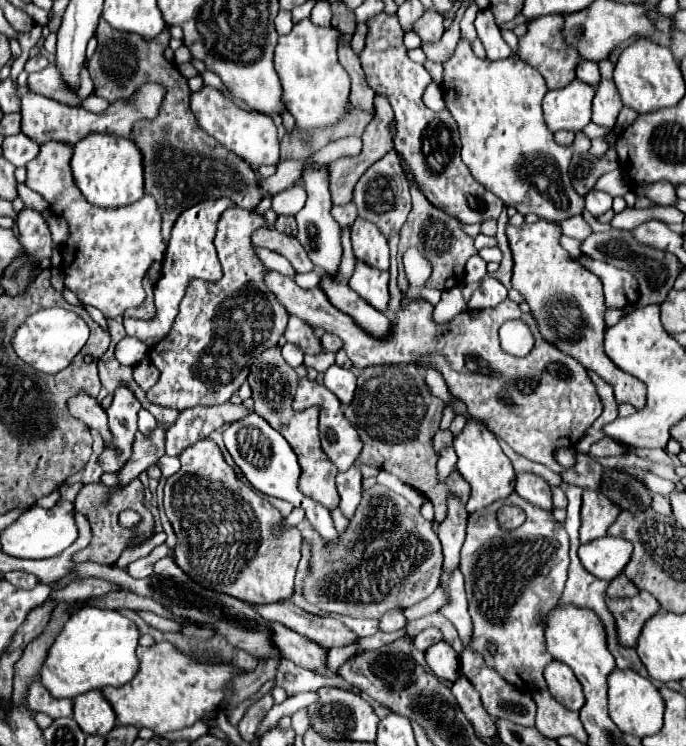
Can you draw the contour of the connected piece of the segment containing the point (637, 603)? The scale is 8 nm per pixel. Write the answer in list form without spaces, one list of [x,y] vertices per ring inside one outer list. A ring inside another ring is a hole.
[[[639,592],[633,598],[617,598],[617,600],[605,596],[605,604],[607,604],[607,610],[615,618],[619,644],[627,646],[627,648],[637,644],[637,638],[641,634],[643,624],[653,614],[657,614],[661,610],[657,606],[657,600],[645,592]]]

